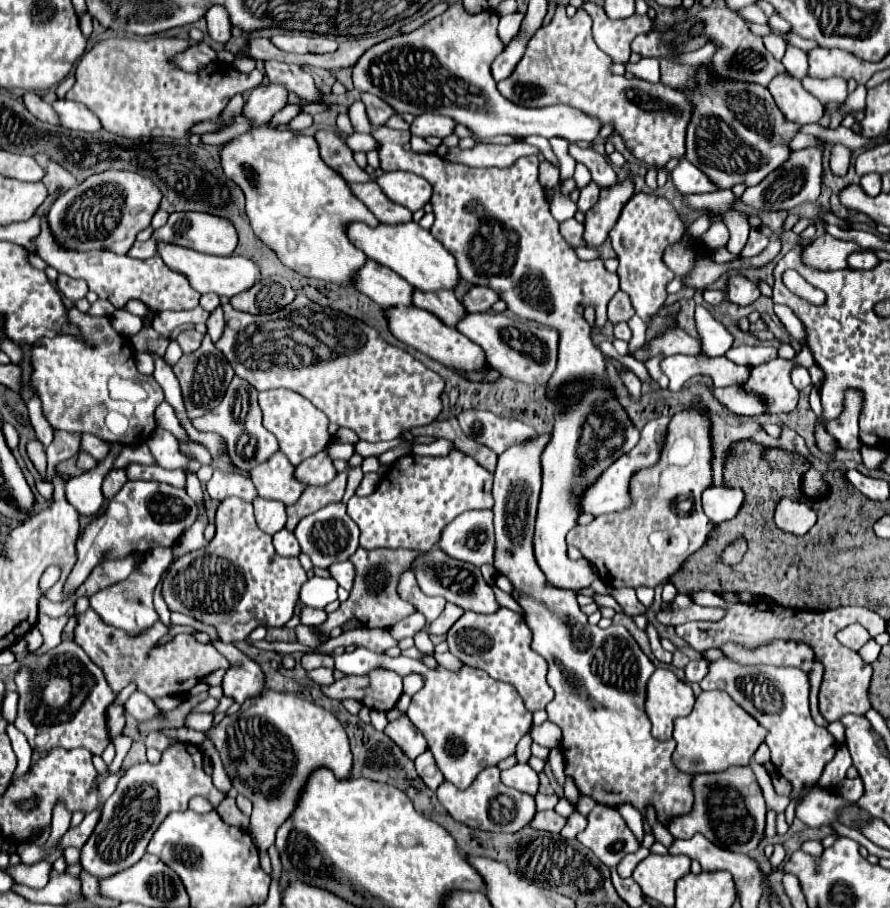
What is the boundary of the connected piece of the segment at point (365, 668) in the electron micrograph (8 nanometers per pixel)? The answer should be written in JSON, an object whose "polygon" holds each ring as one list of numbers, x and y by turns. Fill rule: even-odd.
{"polygon":[[357,648,341,656,335,652,321,654,333,656,335,668,345,674,363,676,377,668,393,670,399,676,407,676,407,672,419,674,423,678,423,688,411,698,407,716,425,736,445,780,453,782,461,790,469,788,481,770,495,766,499,760,515,754,519,740,533,726,531,712,525,708,523,698,517,694,517,690,513,690,513,686,509,684,489,678,489,674,479,668,461,666,455,672,447,670,441,664,437,664,437,668,427,668,421,660,411,660,405,656,389,658,385,654,377,656,367,648]]}

